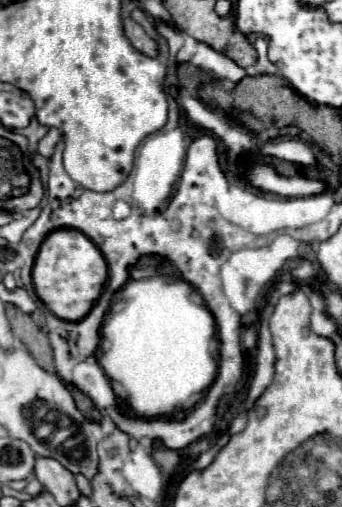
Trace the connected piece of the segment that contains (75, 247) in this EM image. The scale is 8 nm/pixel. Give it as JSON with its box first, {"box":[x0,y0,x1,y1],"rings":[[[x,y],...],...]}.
{"box":[32,229,108,321],"rings":[[[76,229],[52,231],[38,255],[32,269],[32,281],[37,297],[60,319],[80,321],[98,301],[108,279],[108,265],[100,249]]]}

